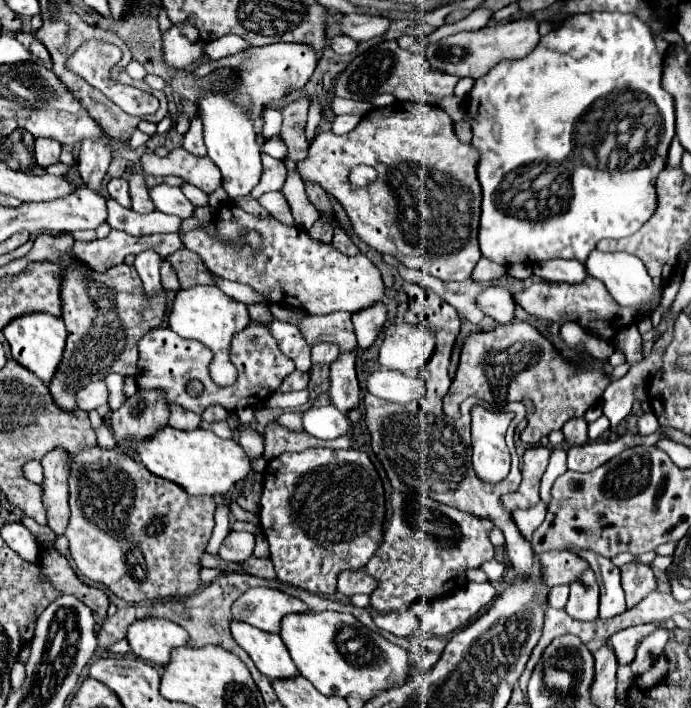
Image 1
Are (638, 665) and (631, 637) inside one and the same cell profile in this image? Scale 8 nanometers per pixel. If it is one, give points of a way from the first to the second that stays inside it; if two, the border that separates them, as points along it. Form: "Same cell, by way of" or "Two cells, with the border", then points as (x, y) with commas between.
Two cells, with the border (630, 665), (635, 659), (639, 644), (649, 634), (664, 627)

